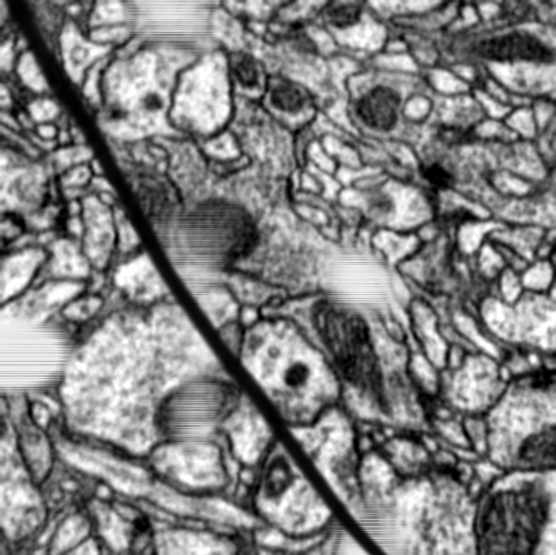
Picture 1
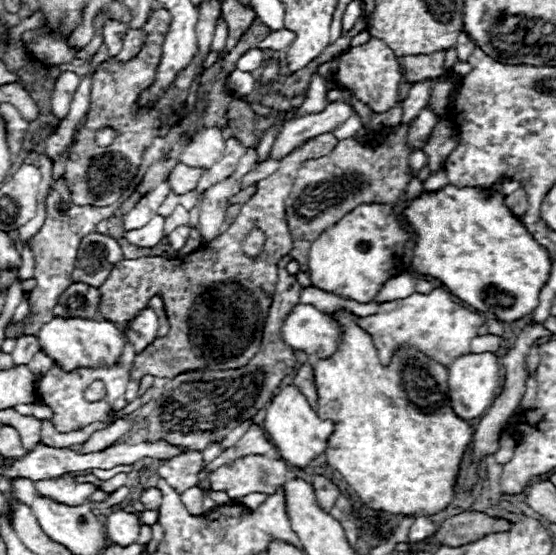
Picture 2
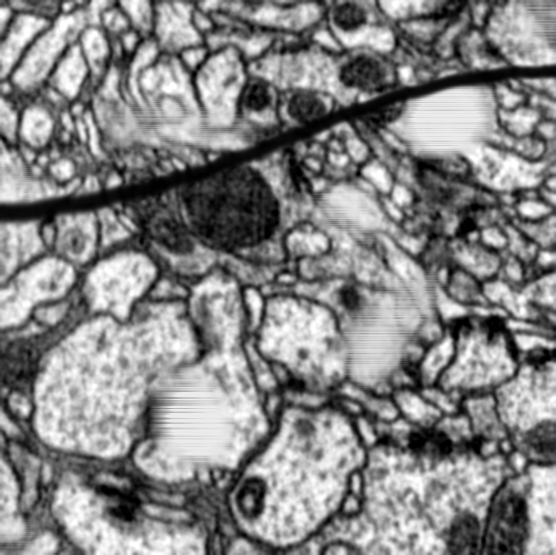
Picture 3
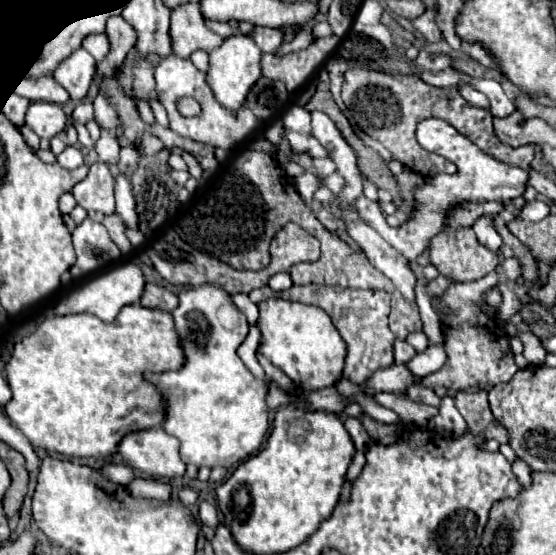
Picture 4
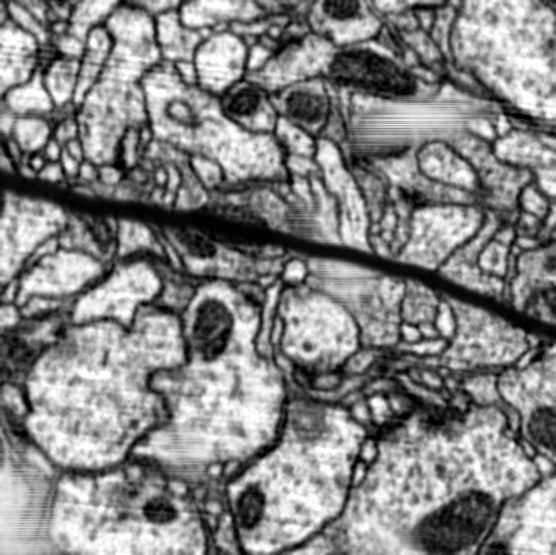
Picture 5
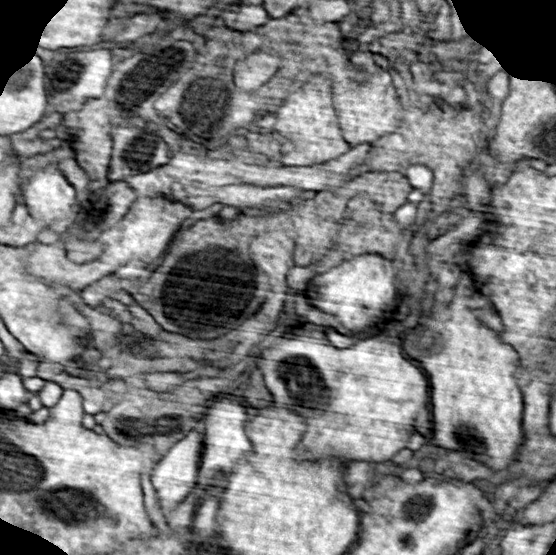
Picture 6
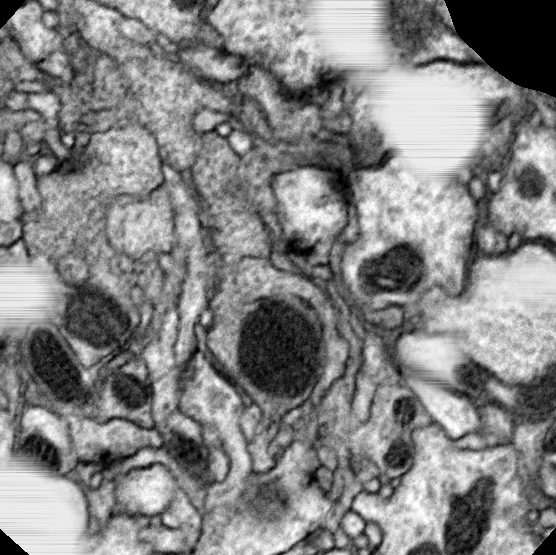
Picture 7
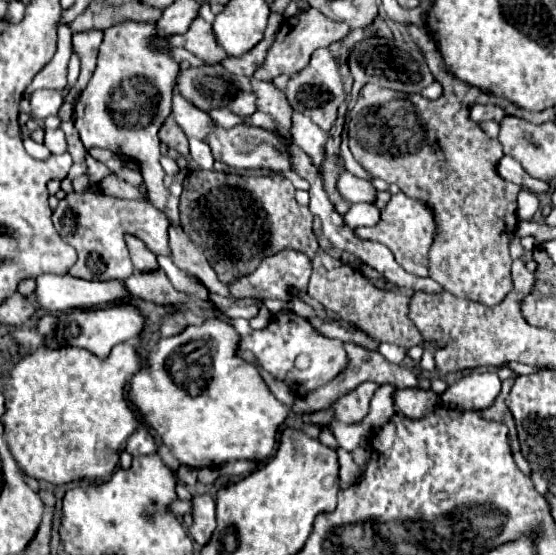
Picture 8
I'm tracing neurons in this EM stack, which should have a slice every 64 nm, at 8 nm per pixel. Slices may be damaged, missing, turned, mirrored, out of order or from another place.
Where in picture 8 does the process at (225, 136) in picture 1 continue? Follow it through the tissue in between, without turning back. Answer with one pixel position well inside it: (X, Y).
(201, 152)

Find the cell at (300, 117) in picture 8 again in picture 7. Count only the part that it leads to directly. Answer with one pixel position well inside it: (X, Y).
(158, 354)

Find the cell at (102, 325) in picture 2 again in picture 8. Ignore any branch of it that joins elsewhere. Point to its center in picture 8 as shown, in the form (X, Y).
(242, 24)

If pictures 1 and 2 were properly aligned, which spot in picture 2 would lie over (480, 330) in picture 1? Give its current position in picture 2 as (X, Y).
(320, 64)

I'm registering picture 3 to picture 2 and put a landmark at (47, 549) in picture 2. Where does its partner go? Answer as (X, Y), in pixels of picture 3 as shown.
(10, 48)

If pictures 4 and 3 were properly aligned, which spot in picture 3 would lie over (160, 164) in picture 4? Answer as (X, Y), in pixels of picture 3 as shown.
(151, 171)

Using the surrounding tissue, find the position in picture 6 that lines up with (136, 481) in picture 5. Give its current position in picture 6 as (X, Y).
(382, 510)

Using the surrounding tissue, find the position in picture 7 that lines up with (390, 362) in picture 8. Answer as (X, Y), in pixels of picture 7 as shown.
(250, 140)

